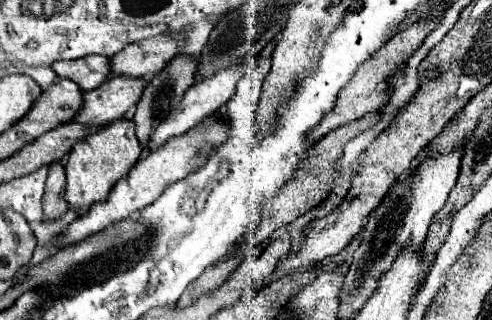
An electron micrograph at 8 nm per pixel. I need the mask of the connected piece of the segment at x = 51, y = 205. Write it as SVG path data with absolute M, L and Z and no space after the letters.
M60 161L50 163L50 173L46 181L46 193L44 193L44 219L56 219L60 217L68 203L64 201L64 187L66 187L66 175Z

